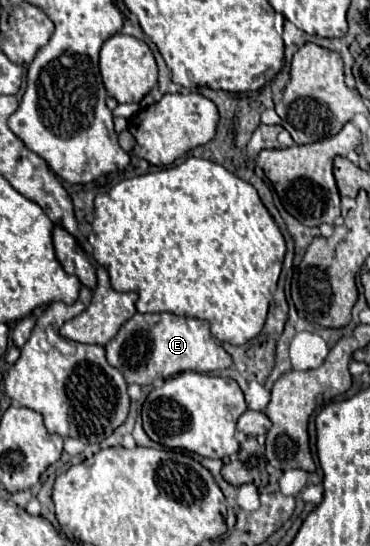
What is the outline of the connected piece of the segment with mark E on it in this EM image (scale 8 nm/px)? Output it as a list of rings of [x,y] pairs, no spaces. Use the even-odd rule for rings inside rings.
[[[135,313],[119,333],[105,345],[107,361],[117,367],[127,383],[151,385],[155,379],[167,379],[179,371],[211,373],[231,365],[231,357],[221,343],[209,333],[209,325],[203,319],[179,317],[171,313]]]

